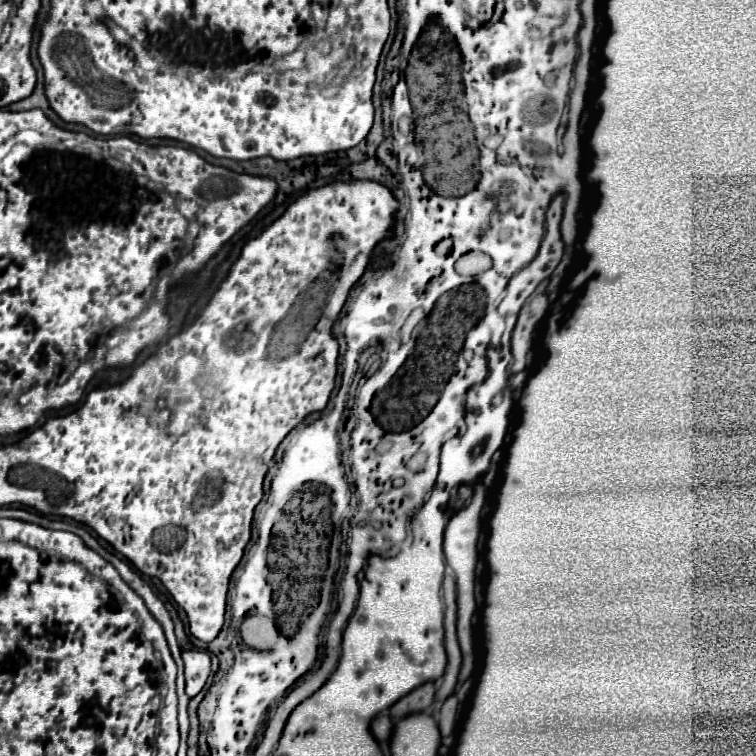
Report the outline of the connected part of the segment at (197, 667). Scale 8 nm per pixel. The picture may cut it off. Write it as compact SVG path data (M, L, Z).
M204 650L182 652L184 674L186 674L186 694L194 698L206 684L210 674L210 656Z

